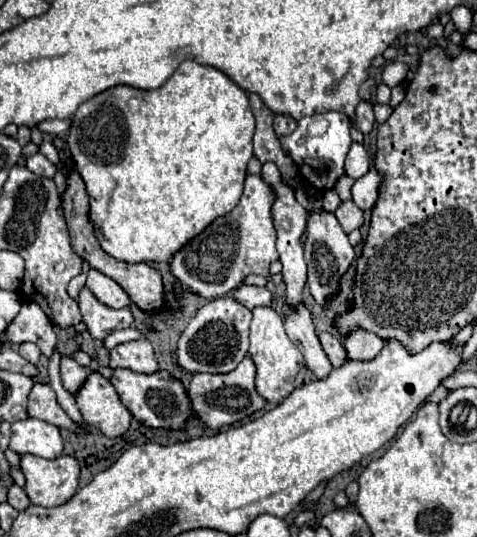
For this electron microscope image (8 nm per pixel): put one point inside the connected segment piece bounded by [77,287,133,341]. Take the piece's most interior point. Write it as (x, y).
(100, 320)

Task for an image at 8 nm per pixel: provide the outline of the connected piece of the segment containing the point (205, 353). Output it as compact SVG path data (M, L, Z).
M233 295L217 297L205 303L187 329L177 347L177 361L189 373L229 373L233 371L249 349L249 323L253 313L233 299Z

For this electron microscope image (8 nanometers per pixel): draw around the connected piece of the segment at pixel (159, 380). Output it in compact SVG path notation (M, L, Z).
M115 369L111 383L117 389L121 403L145 427L177 431L177 429L183 429L187 419L193 415L191 399L187 395L183 383L175 377L171 377L169 371L155 371L151 375L143 375L143 373L135 373L129 369Z

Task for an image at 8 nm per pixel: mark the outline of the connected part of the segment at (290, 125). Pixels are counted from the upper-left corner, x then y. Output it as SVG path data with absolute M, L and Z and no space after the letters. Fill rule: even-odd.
M275 115L273 127L275 127L275 133L277 133L277 135L289 135L289 133L293 133L293 131L297 129L297 121L291 119L291 117Z

